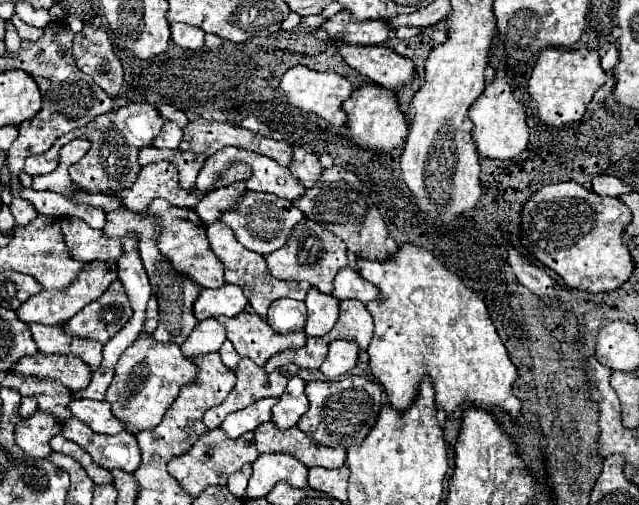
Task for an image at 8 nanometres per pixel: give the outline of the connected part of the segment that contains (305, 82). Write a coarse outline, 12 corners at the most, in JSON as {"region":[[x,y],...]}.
{"region":[[307,66],[285,72],[277,92],[341,126],[349,80]]}

